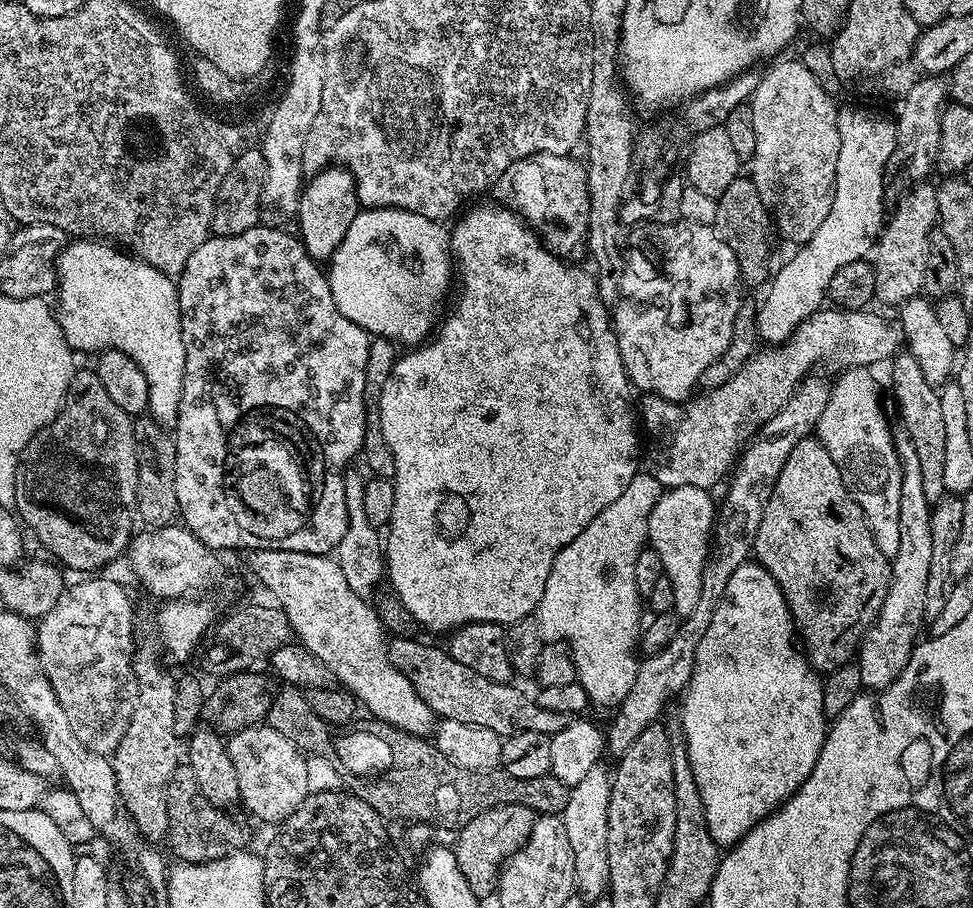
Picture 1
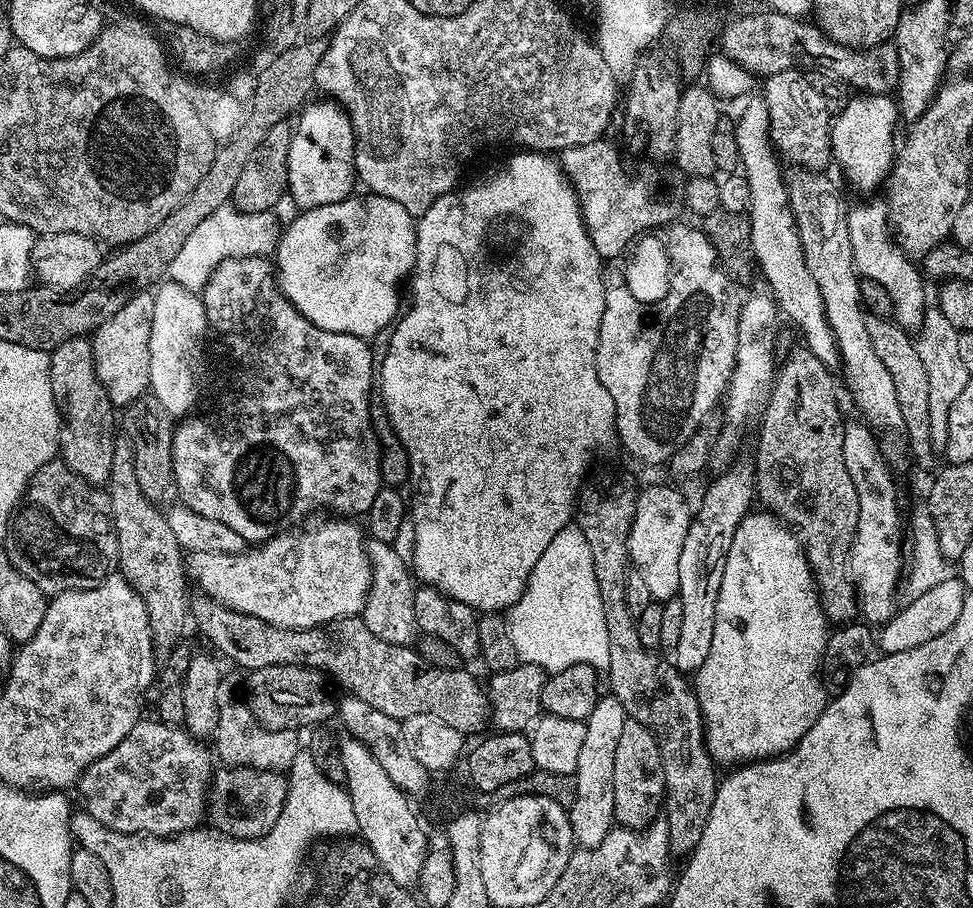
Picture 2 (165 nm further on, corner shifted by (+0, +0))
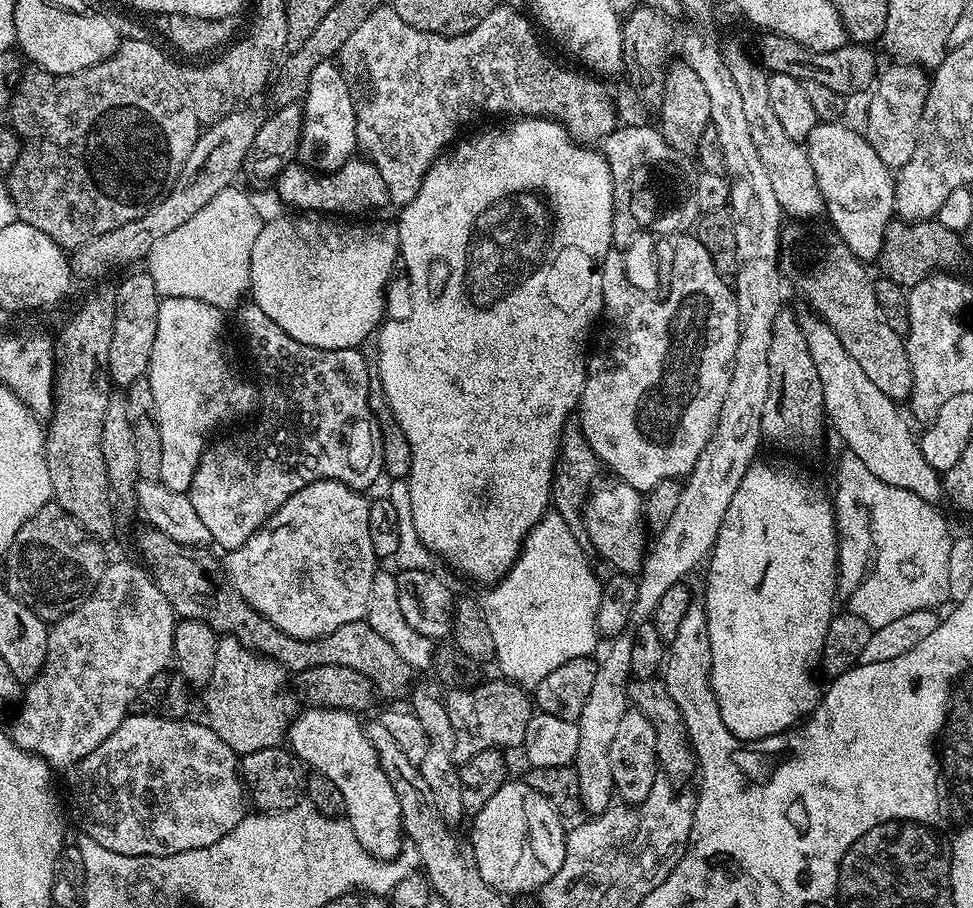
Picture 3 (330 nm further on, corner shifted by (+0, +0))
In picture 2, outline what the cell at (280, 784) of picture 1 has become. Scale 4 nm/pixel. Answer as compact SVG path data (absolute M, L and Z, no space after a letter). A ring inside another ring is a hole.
M221 695L218 710L218 726L214 737L214 752L221 765L230 768L257 768L284 772L291 769L296 755L302 751L302 744L295 731L271 732L266 730L254 718L243 699L236 696Z

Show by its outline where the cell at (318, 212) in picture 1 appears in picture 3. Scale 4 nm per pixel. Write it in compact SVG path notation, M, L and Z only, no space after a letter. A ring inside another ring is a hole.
M329 62L317 66L314 69L314 74L310 74L310 86L303 98L302 107L304 110L304 125L302 126L302 138L300 139L300 151L298 153L299 163L317 172L333 172L341 168L347 160L353 159L358 148L354 102L350 98L350 90L346 86L344 76L335 63Z

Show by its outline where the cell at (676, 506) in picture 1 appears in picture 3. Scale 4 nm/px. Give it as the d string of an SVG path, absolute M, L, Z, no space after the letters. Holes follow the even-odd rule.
M623 482L608 484L605 488L596 486L589 491L583 505L584 529L588 535L591 551L609 560L620 574L636 574L644 566L646 525L642 519L642 496L635 488Z

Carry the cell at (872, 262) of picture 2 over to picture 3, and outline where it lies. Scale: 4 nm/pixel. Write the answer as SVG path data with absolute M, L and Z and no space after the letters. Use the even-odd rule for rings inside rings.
M818 122L814 130L810 130L806 147L810 166L814 168L814 178L818 184L818 190L822 192L824 210L827 219L832 219L831 227L840 236L846 246L857 258L865 262L875 261L880 255L884 234L889 220L893 219L896 207L894 206L894 183L893 169L886 167L882 158L874 154L874 146L864 137L863 131L847 128L847 123L837 122L825 124Z

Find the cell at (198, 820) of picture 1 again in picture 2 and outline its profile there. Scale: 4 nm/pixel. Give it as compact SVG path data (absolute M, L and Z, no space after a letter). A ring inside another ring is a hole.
M220 766L213 771L212 782L208 786L207 819L217 833L223 834L233 840L256 840L266 835L278 822L278 814L282 814L282 806L286 806L288 793L288 778L284 772L274 770L258 770L257 768L230 768Z

